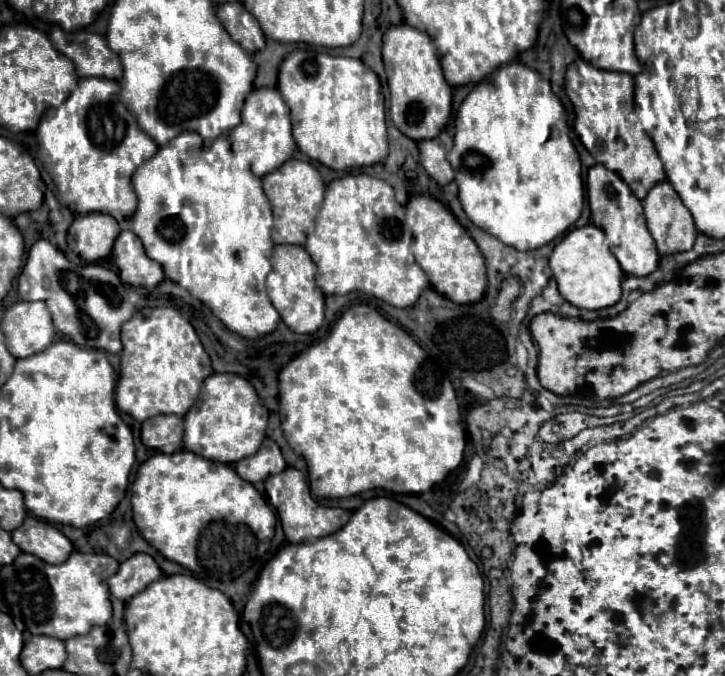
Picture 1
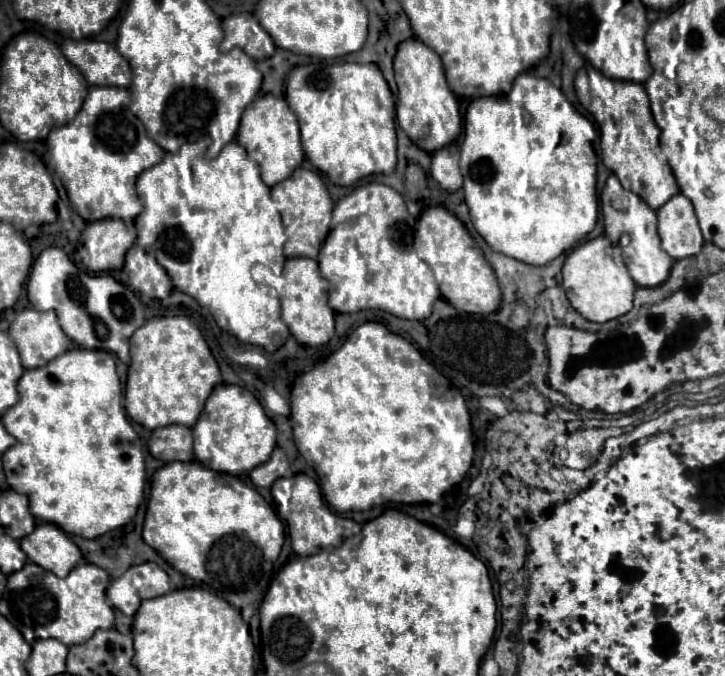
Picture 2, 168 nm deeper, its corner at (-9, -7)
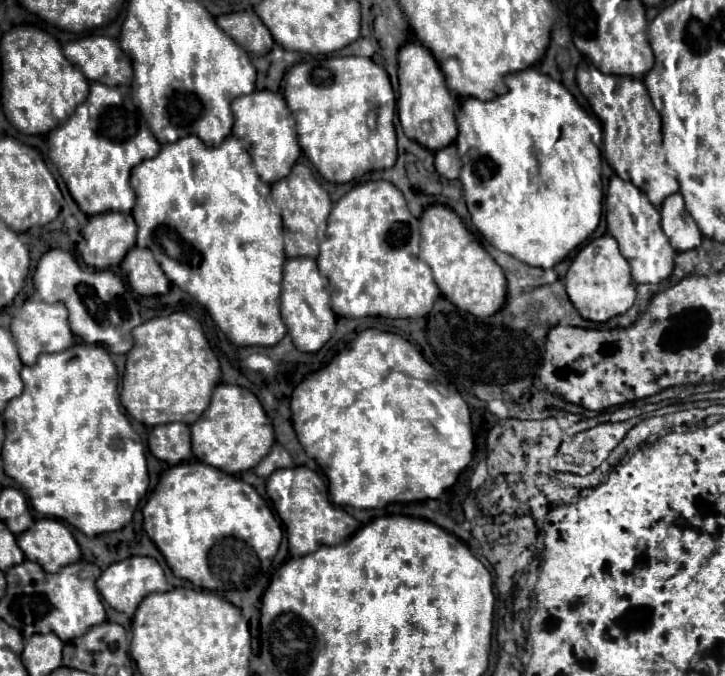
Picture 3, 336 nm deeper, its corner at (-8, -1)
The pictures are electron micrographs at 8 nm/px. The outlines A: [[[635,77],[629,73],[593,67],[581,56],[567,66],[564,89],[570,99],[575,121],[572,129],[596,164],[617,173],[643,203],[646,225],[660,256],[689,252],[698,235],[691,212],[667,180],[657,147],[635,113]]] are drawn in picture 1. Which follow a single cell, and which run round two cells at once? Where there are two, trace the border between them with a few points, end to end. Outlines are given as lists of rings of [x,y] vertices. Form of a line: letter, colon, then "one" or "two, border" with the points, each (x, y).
A: two, border (666, 180), (655, 184), (642, 201)

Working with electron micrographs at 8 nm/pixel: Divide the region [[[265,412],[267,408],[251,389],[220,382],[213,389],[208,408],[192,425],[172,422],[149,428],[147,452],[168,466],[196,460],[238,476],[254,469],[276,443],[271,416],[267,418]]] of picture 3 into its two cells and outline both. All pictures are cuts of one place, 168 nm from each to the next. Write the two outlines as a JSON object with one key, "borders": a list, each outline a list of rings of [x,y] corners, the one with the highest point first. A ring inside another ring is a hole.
{"borders":[[[[220,382],[213,389],[204,414],[190,425],[193,460],[236,476],[254,469],[276,443],[271,416],[267,418],[265,412],[268,412],[267,408],[251,389]]],[[[172,422],[149,428],[148,431],[147,452],[156,459],[168,466],[193,460],[190,425]]]]}

